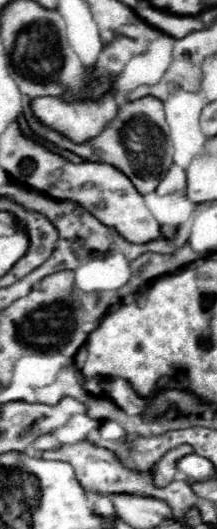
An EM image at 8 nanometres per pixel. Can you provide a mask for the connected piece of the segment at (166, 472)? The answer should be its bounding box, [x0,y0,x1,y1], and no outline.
[154,444,193,487]

